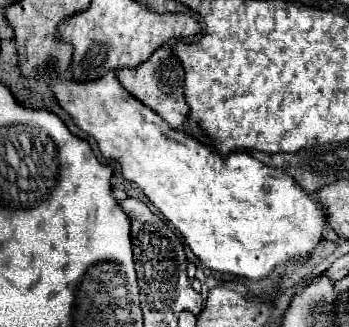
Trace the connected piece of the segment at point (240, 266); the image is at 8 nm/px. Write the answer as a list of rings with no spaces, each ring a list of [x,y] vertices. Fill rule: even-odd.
[[[110,71],[98,81],[76,83],[72,79],[56,79],[52,83],[58,103],[68,111],[74,123],[92,135],[100,153],[114,159],[122,167],[122,177],[136,183],[138,189],[158,207],[158,211],[182,233],[192,253],[208,267],[220,273],[232,273],[246,279],[264,279],[276,265],[304,263],[324,241],[328,223],[326,207],[316,195],[306,193],[288,173],[262,165],[246,151],[232,151],[226,159],[218,151],[198,143],[182,129],[172,129],[158,113],[132,97]]]

